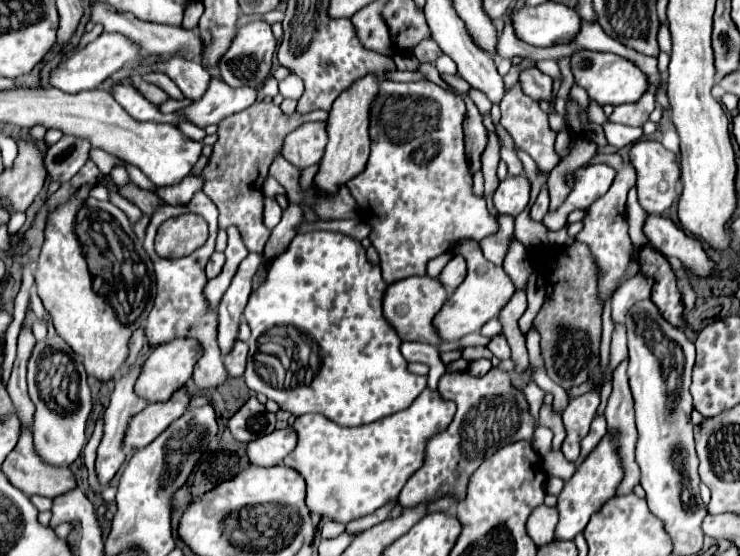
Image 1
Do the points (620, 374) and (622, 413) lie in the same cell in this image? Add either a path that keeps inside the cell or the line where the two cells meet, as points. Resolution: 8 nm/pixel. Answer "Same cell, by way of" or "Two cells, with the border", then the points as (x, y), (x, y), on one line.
Same cell, by way of (625, 404)

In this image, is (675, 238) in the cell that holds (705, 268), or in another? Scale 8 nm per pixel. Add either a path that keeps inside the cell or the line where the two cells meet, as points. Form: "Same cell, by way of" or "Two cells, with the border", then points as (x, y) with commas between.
Same cell, by way of (692, 252)

